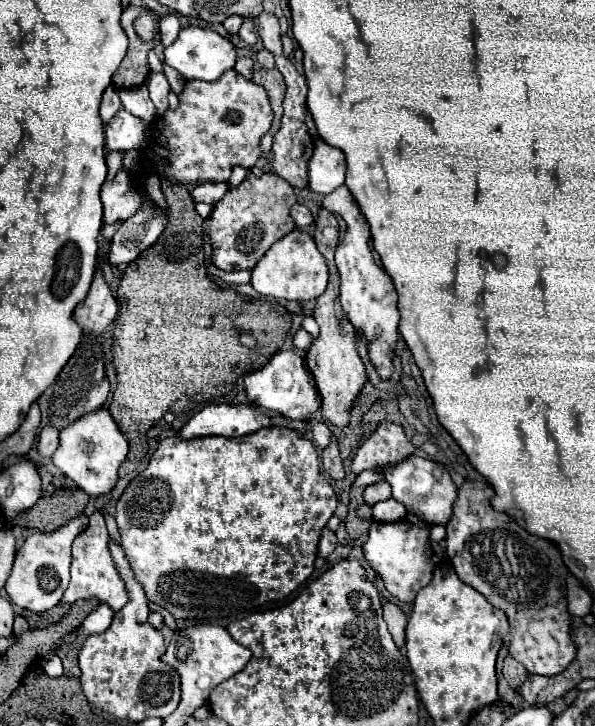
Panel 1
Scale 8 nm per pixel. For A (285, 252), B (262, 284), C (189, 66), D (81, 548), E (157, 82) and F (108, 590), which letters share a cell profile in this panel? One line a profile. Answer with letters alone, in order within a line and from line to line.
A B
C
D F
E

